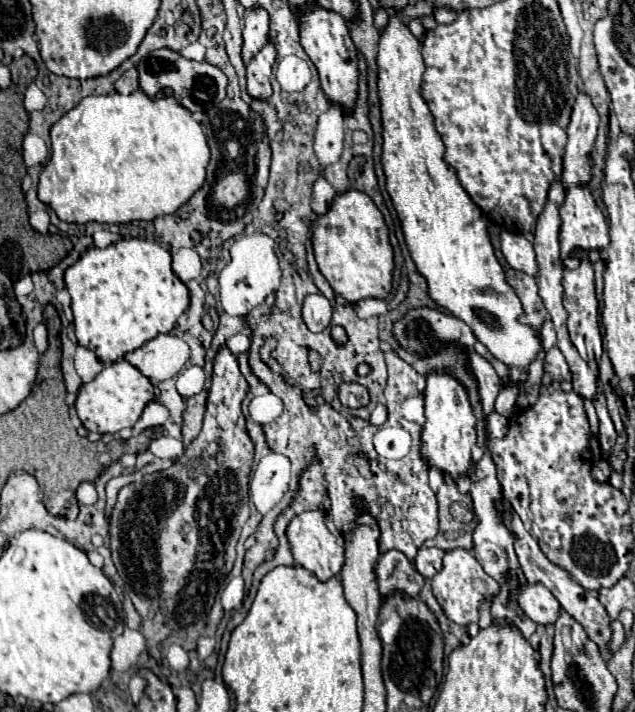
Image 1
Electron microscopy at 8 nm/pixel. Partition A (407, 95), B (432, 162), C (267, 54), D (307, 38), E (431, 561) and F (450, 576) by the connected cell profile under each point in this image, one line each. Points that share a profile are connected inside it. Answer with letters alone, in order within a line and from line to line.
A B
C
D
E
F

